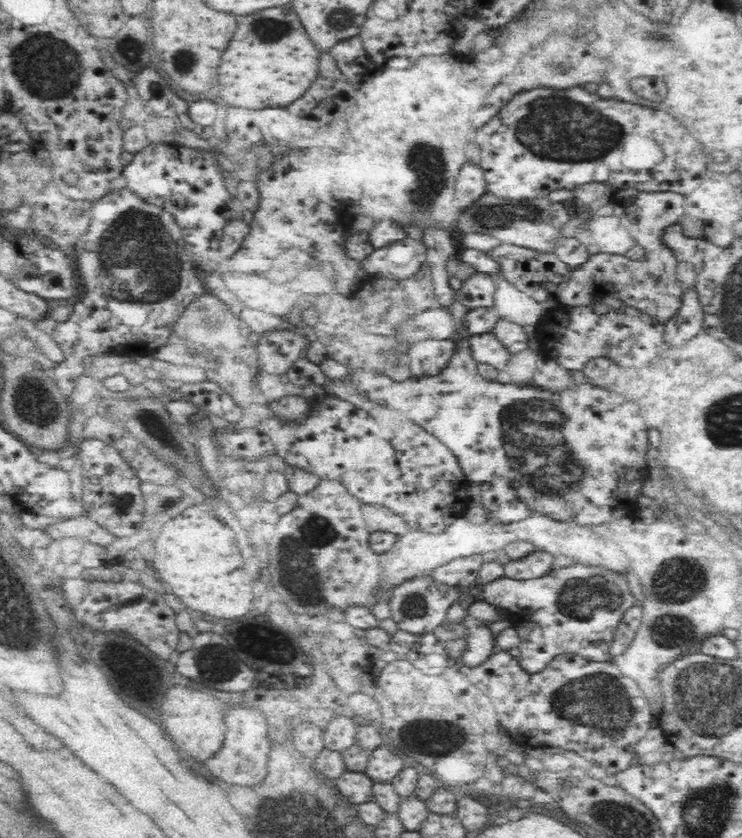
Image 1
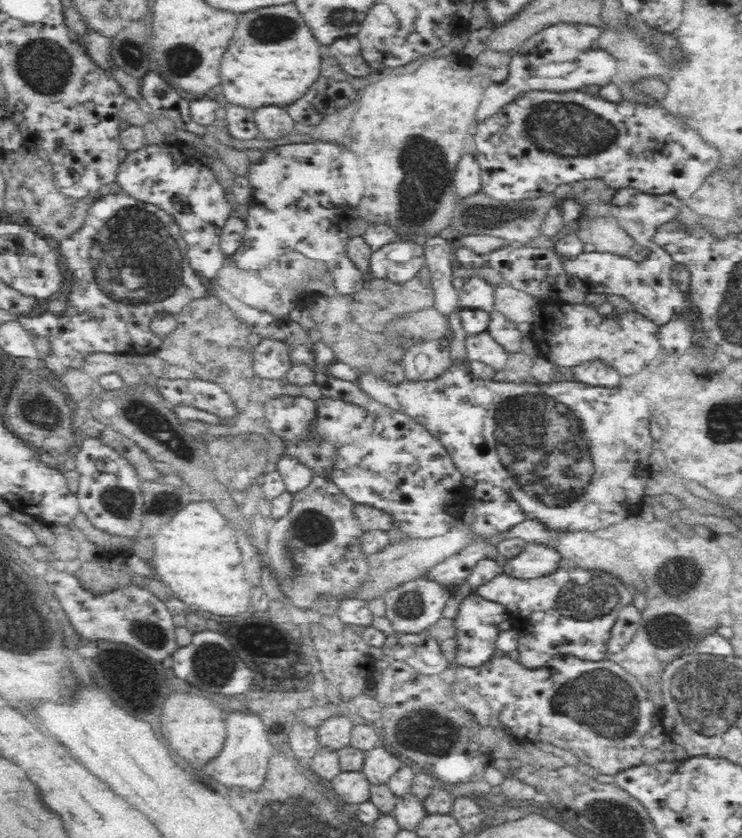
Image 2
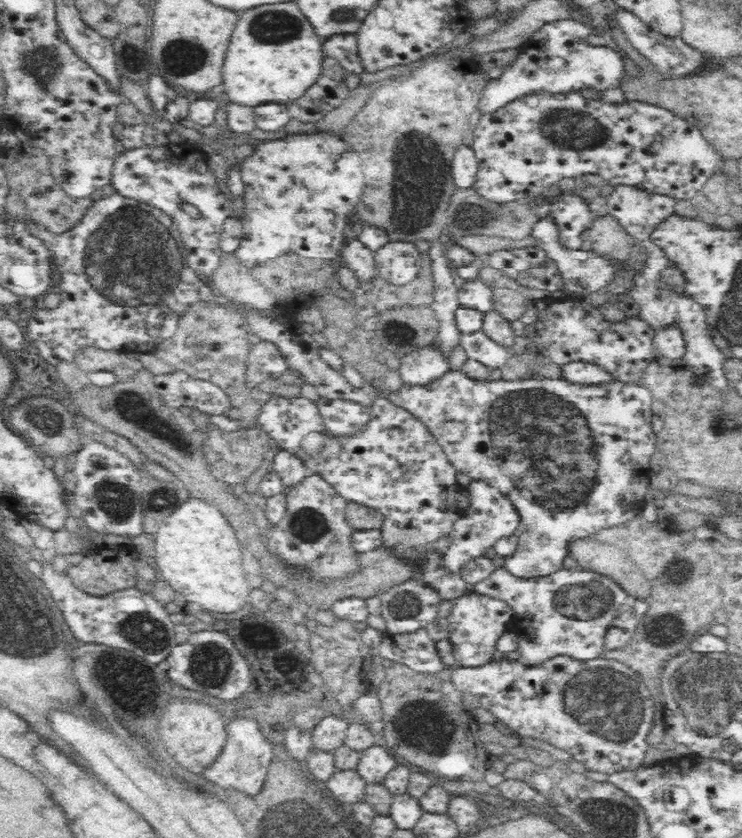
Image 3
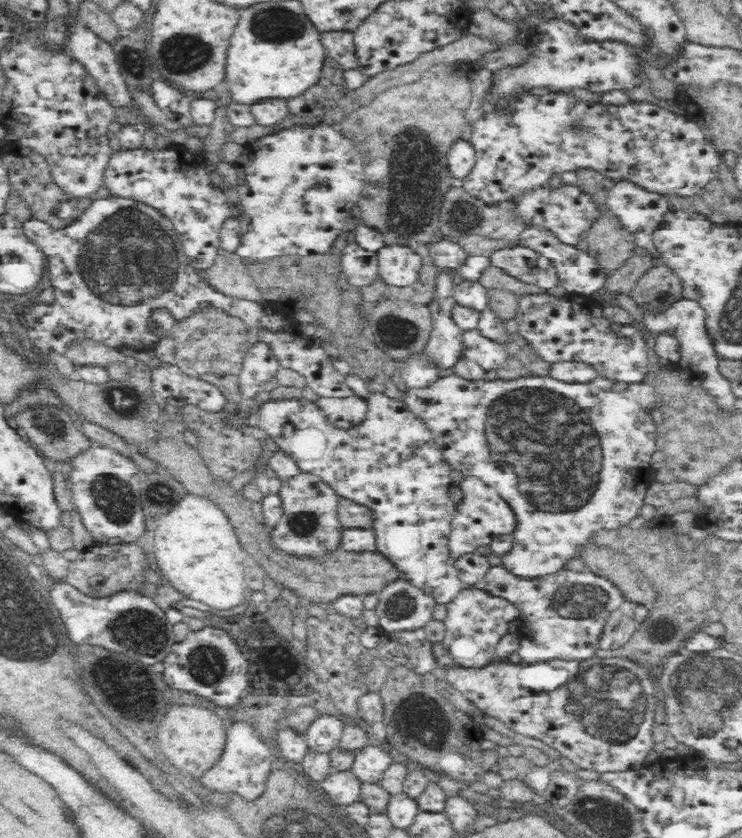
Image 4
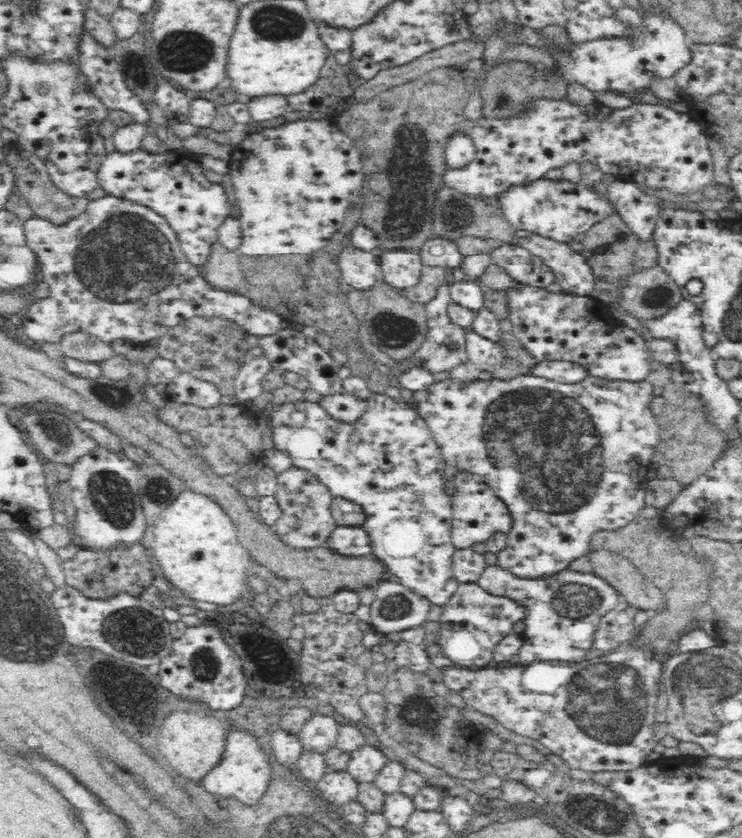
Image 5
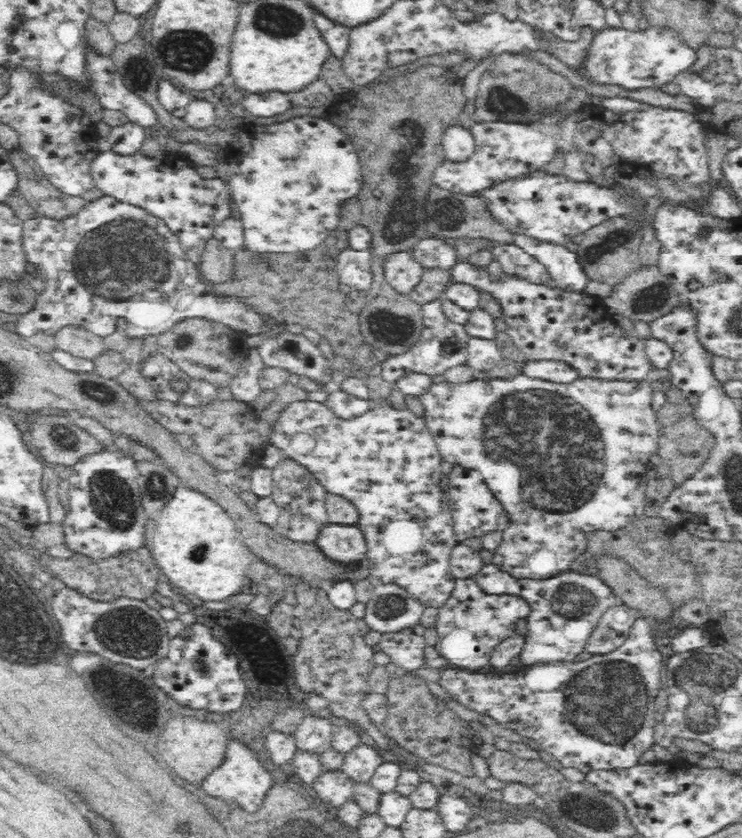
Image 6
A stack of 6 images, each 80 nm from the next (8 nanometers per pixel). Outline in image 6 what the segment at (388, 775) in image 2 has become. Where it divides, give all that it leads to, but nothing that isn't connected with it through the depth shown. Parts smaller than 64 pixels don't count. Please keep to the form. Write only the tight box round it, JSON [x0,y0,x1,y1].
[341,743,384,782]

